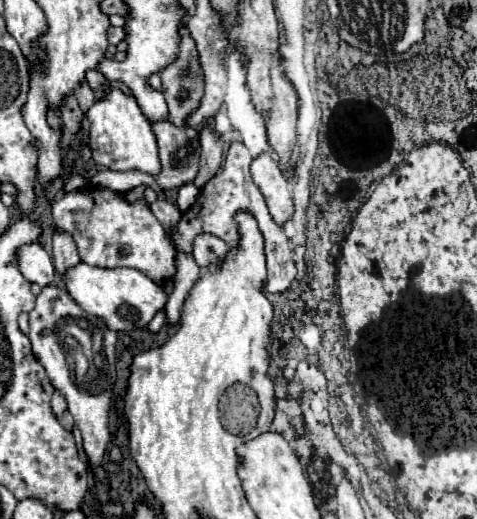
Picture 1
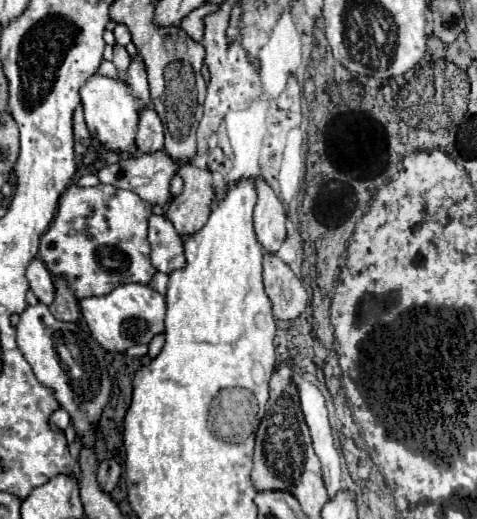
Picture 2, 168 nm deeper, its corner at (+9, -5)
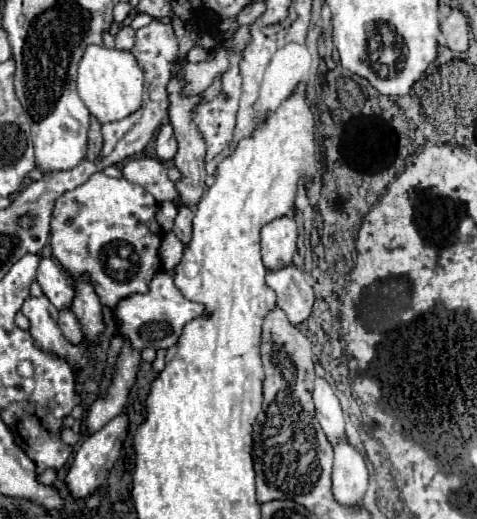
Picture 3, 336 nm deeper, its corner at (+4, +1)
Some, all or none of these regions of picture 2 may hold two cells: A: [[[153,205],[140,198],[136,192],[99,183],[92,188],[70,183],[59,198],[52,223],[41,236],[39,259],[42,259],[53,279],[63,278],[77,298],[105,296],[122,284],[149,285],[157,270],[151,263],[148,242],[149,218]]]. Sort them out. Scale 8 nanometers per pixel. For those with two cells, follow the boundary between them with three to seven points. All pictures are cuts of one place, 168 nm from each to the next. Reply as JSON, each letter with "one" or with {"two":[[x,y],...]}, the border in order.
{"A":"one"}

